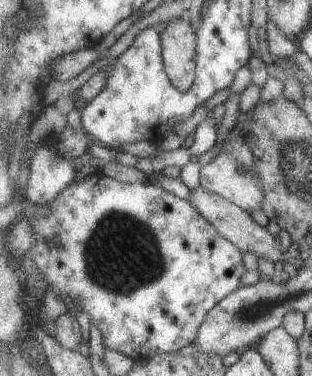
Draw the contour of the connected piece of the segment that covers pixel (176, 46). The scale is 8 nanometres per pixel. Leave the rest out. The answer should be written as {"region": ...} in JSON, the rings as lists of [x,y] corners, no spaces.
{"region":[[[188,17],[177,18],[162,26],[164,59],[169,77],[183,92],[191,91],[197,79],[197,43],[199,37]]]}

